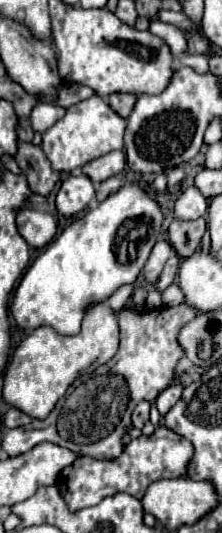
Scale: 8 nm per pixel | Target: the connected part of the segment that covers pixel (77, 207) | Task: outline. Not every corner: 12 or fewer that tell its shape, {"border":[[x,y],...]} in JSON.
{"border":[[70,176],[56,194],[64,218],[82,212],[94,198],[88,176]]}

